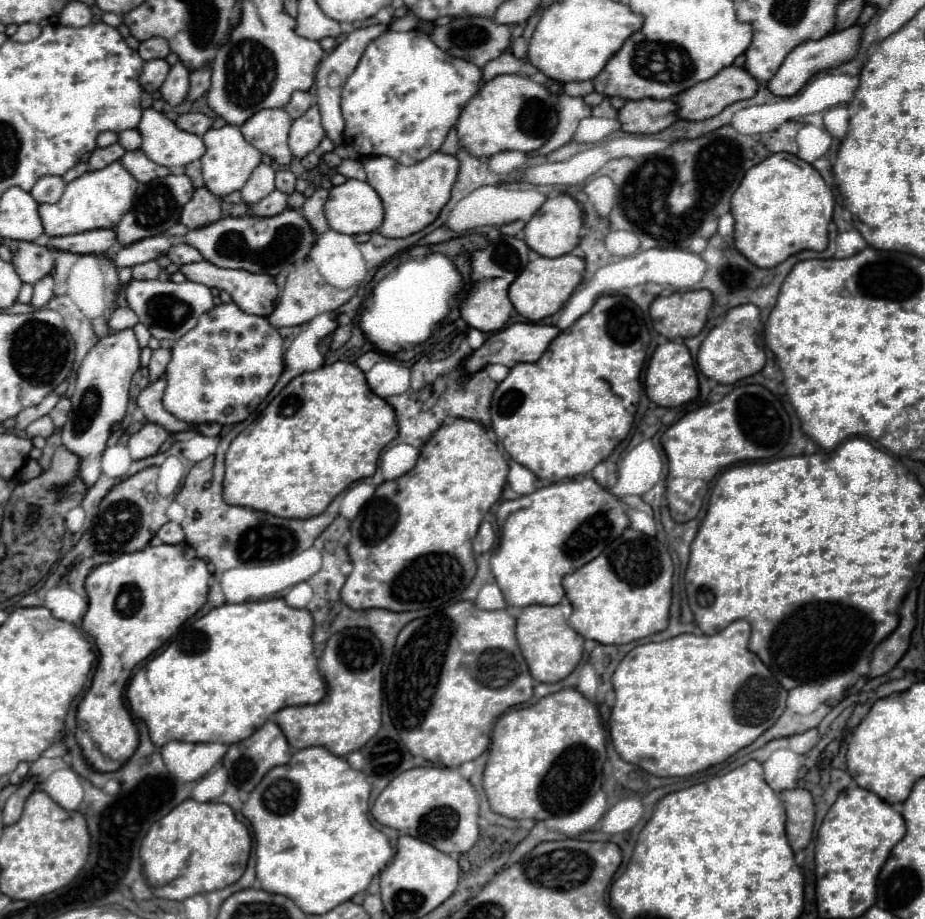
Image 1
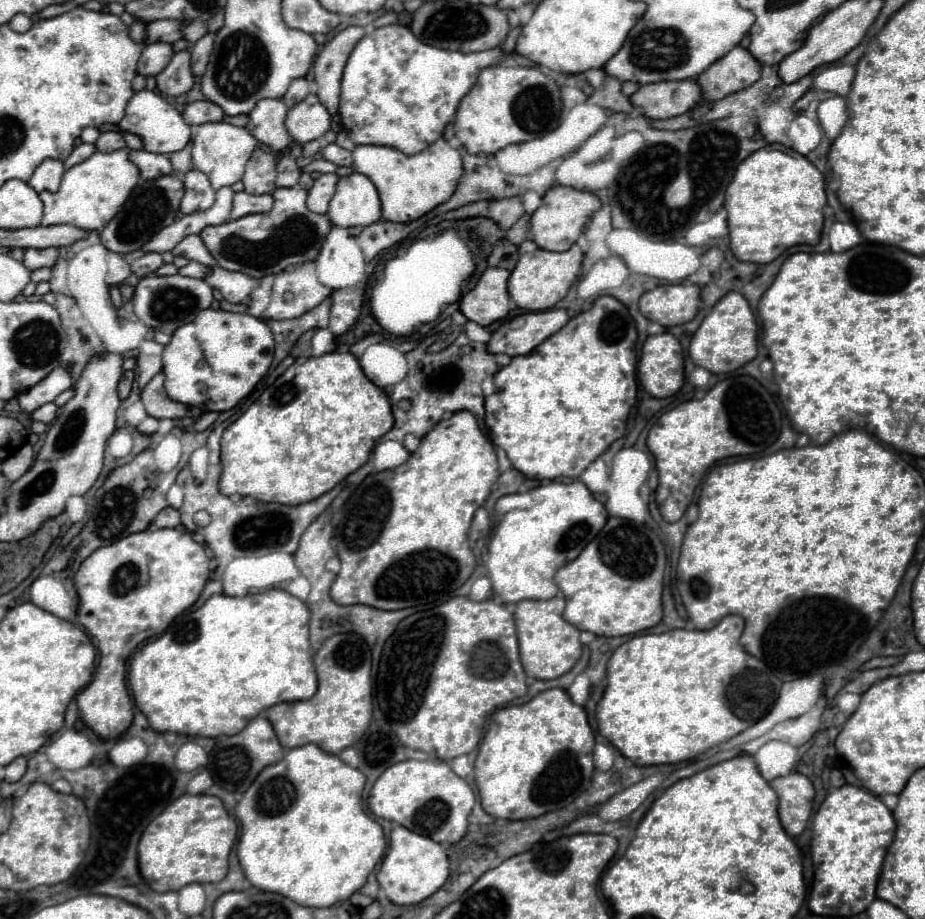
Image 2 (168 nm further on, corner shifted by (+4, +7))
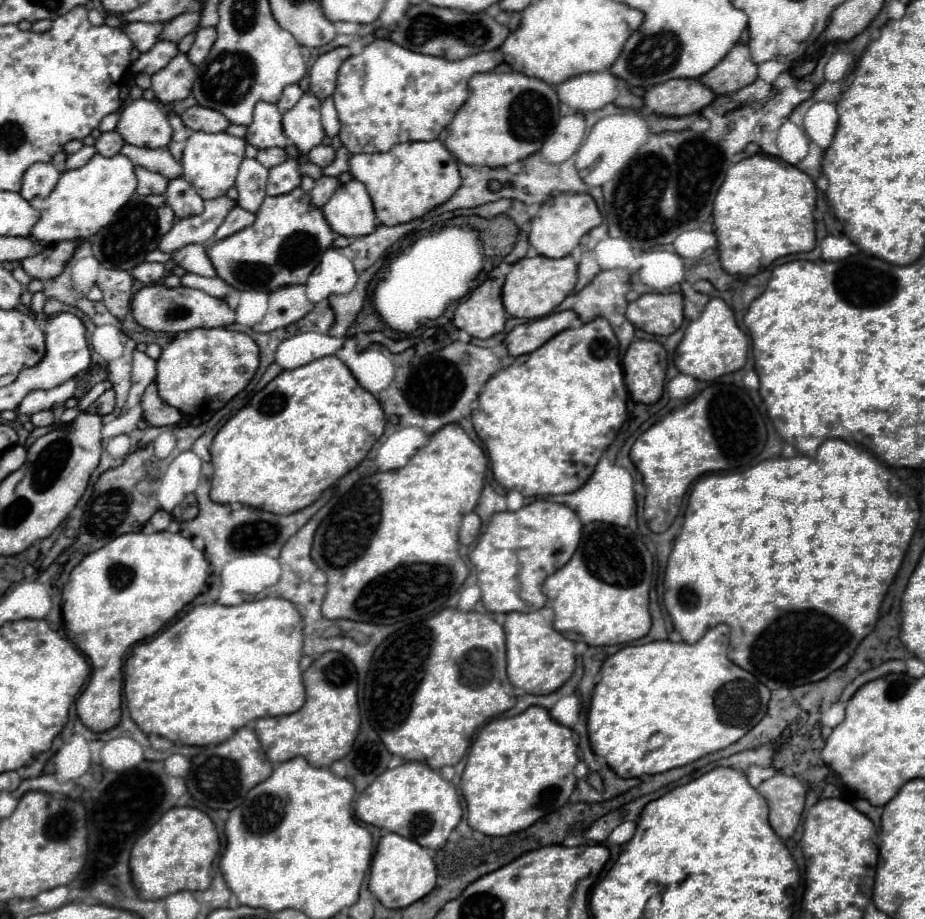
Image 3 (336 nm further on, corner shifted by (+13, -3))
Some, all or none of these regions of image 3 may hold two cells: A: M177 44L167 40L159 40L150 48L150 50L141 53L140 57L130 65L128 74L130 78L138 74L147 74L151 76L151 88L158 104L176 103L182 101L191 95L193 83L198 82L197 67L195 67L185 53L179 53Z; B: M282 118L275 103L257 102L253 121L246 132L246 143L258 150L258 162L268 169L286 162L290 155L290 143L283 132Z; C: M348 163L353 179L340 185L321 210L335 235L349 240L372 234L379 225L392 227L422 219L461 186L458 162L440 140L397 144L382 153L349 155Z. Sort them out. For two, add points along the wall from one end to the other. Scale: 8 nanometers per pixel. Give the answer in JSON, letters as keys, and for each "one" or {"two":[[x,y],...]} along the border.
{"A":{"two":[[178,52],[164,67],[151,76]]},"B":{"two":[[287,148],[272,146],[258,150]]},"C":{"two":[[352,179],[357,179],[367,191],[379,224]]}}

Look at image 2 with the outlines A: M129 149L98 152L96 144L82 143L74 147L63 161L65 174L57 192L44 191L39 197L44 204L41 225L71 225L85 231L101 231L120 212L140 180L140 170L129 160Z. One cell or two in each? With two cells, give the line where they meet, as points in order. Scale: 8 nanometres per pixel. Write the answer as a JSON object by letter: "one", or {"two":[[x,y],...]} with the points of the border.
{"A":{"two":[[96,151],[84,160],[66,169]]}}

